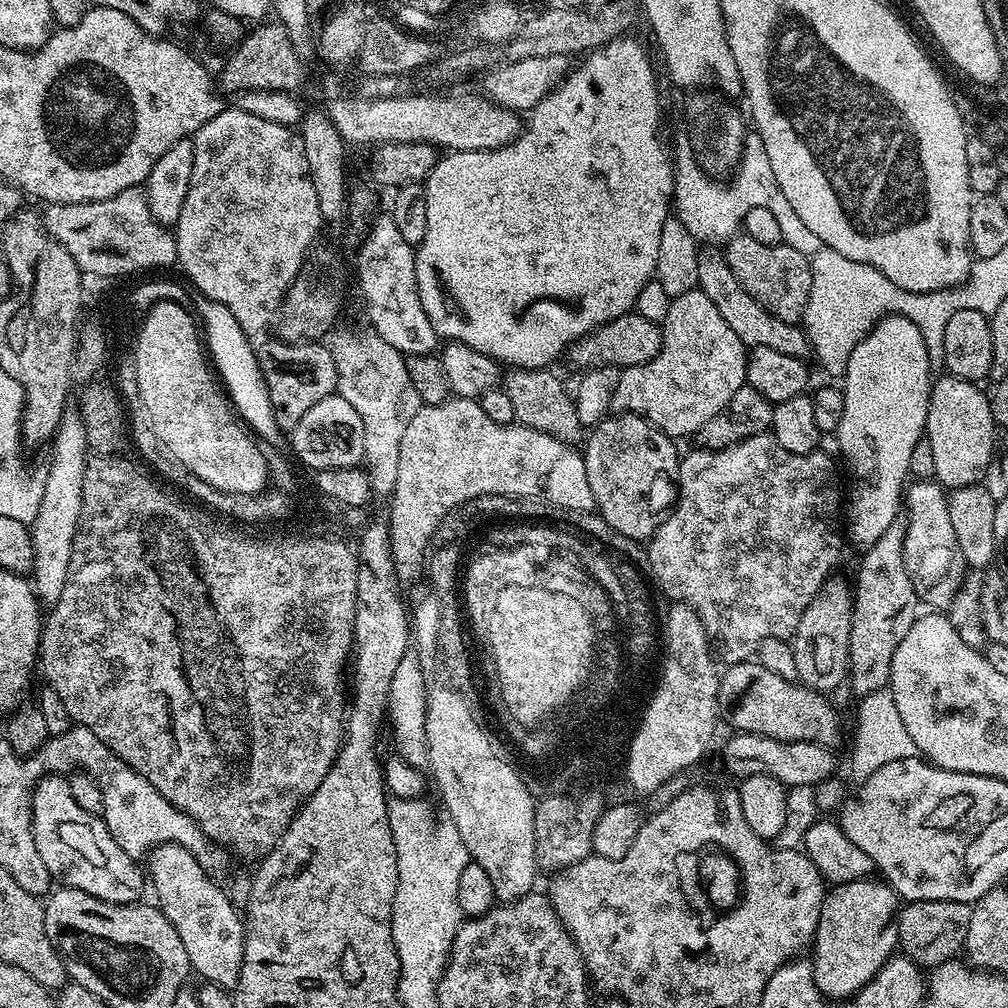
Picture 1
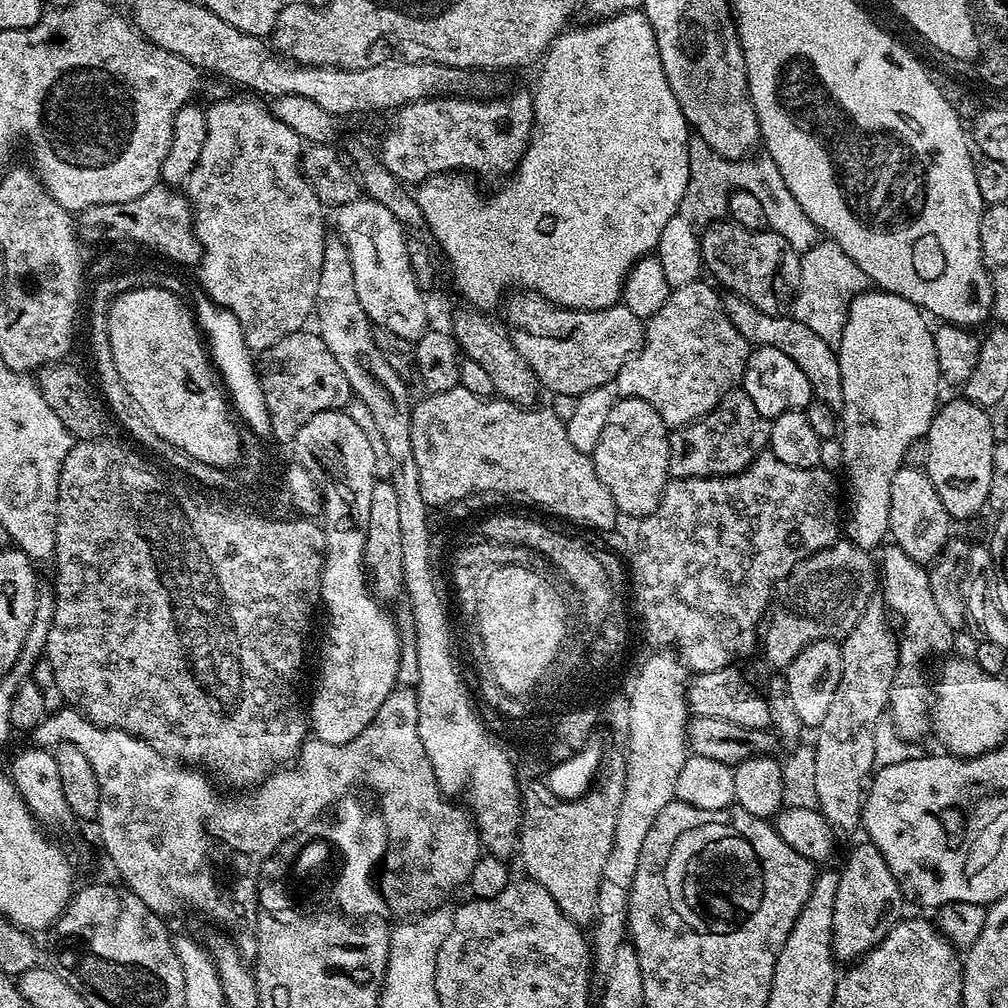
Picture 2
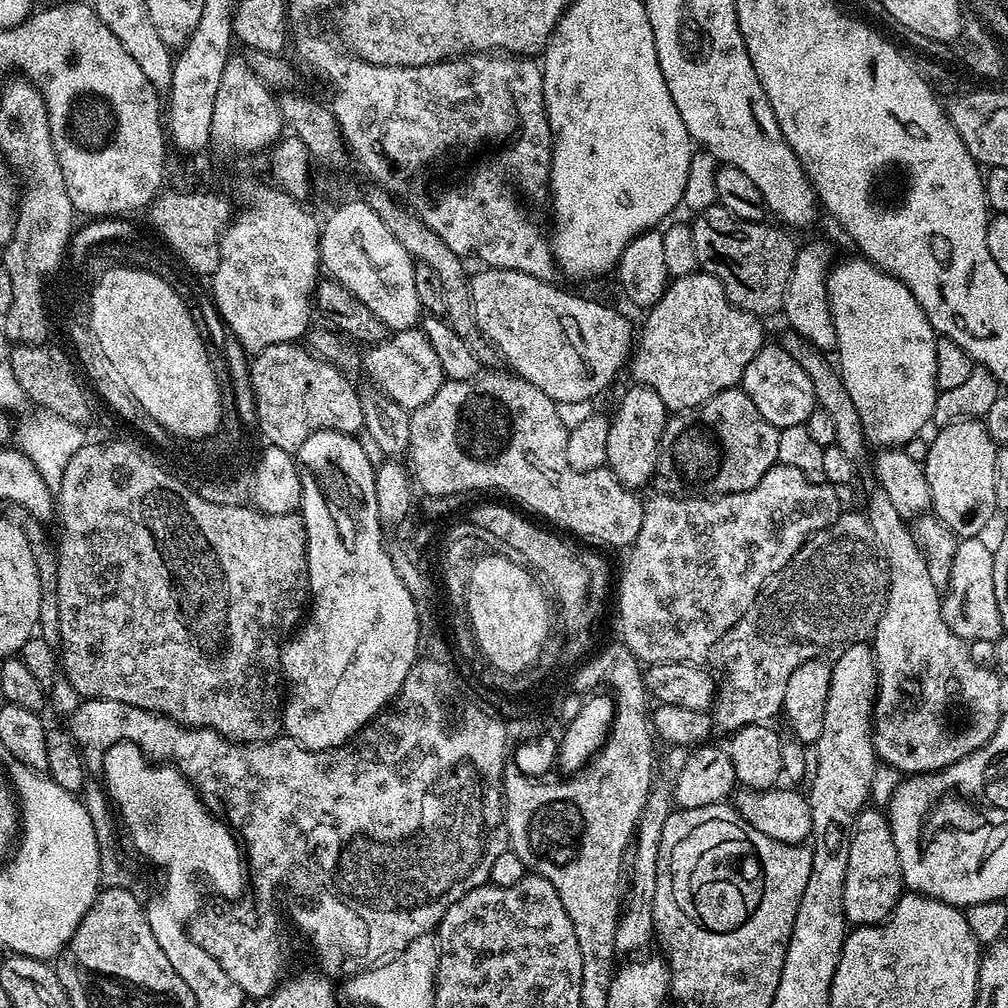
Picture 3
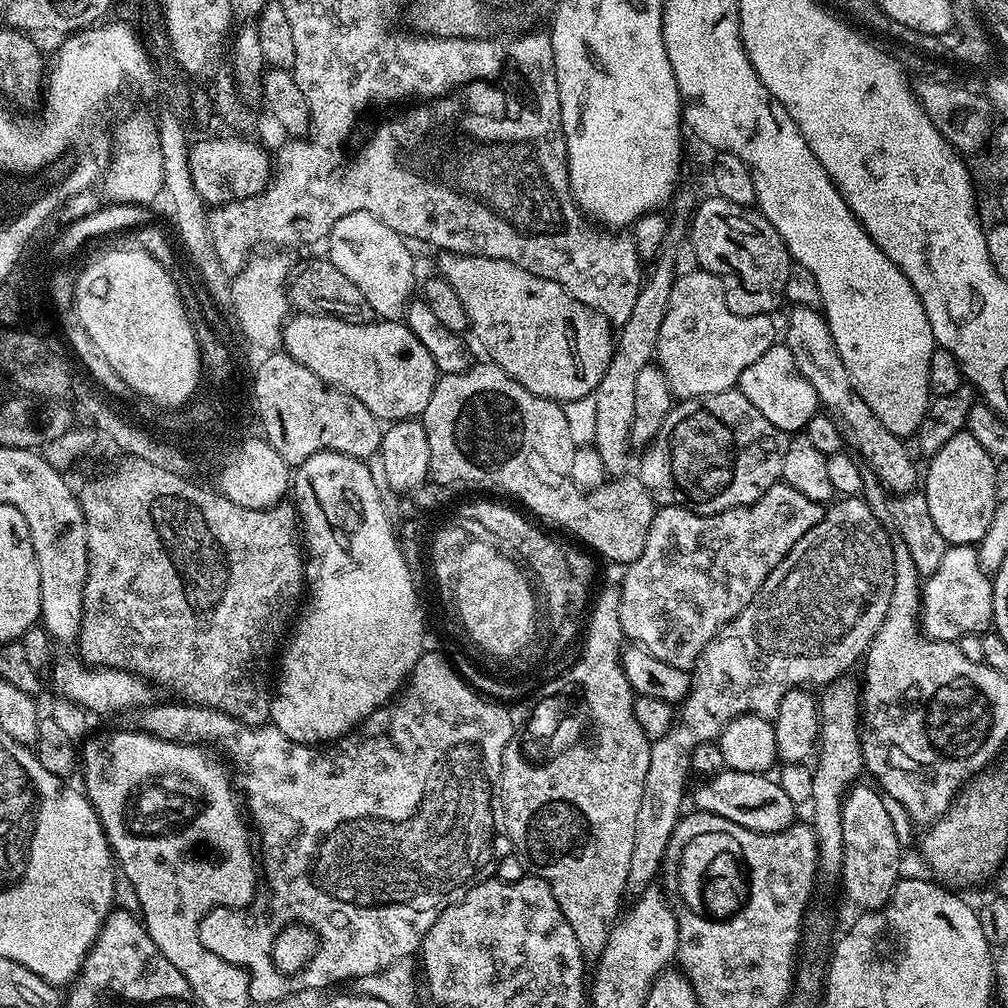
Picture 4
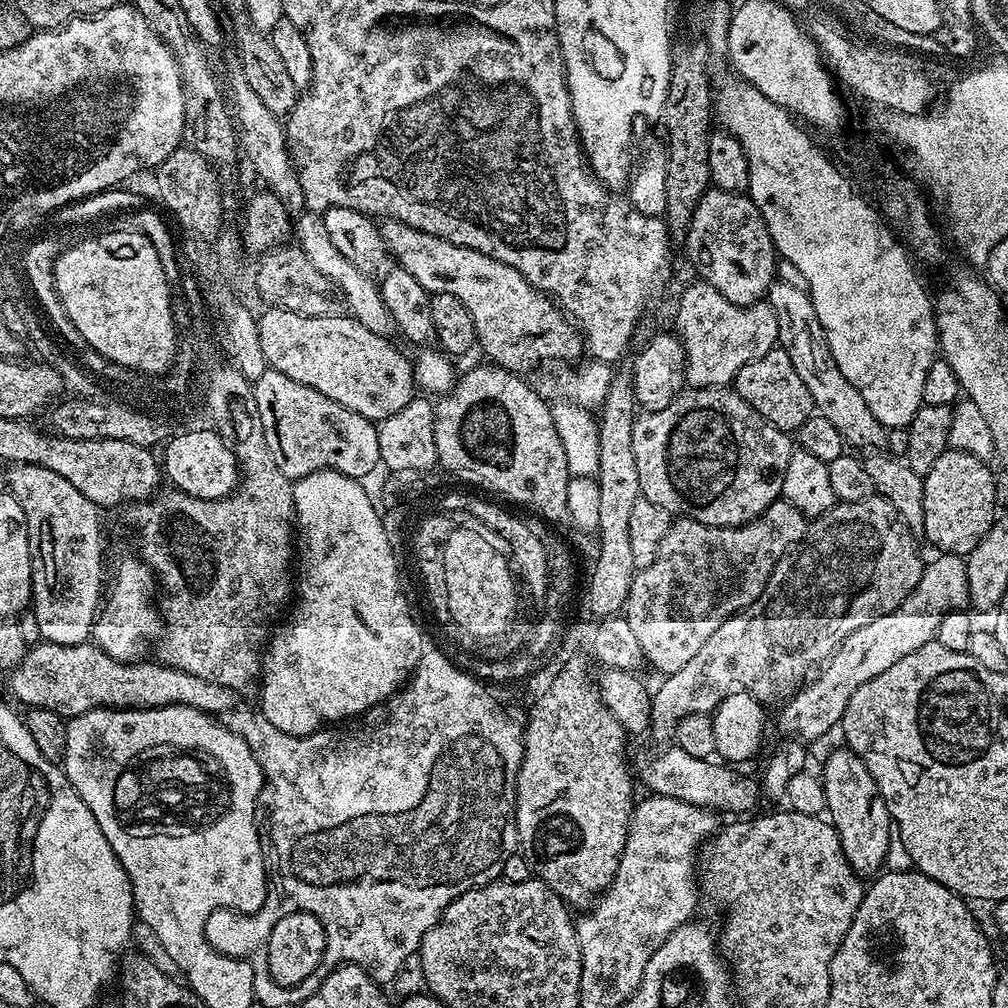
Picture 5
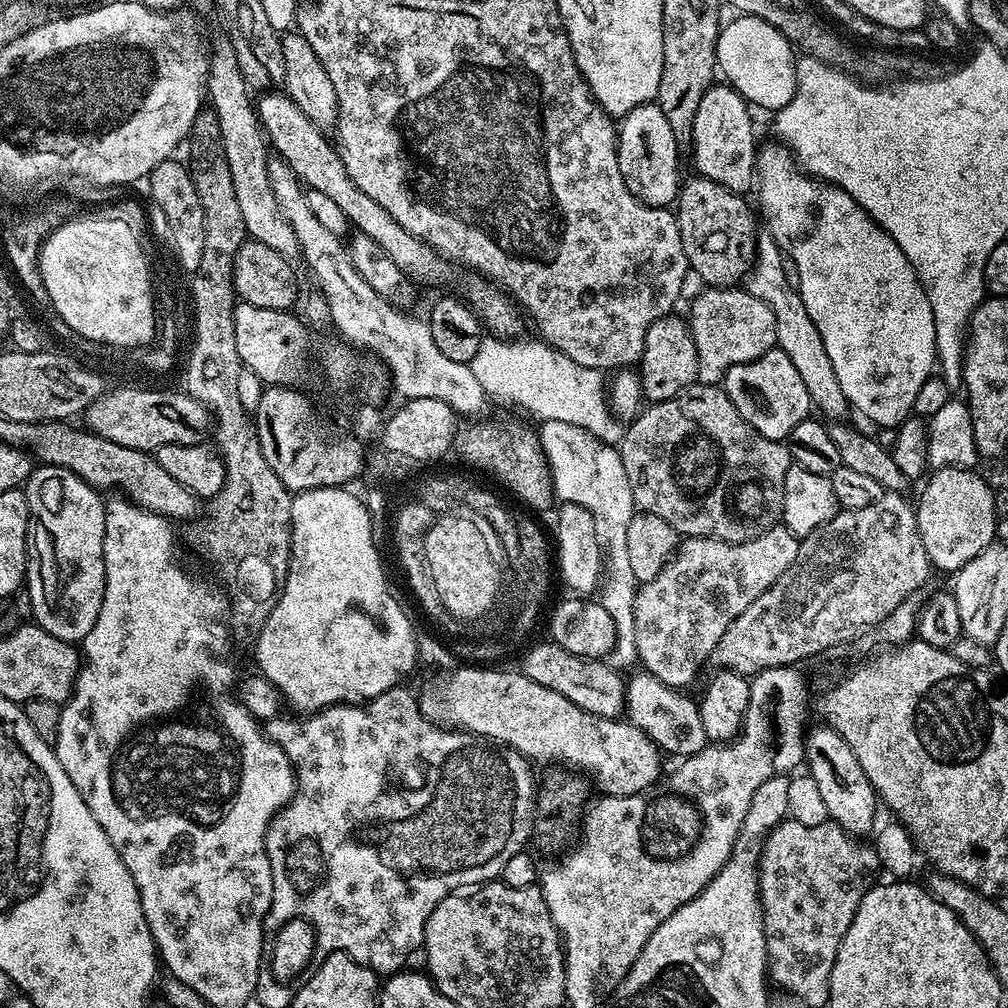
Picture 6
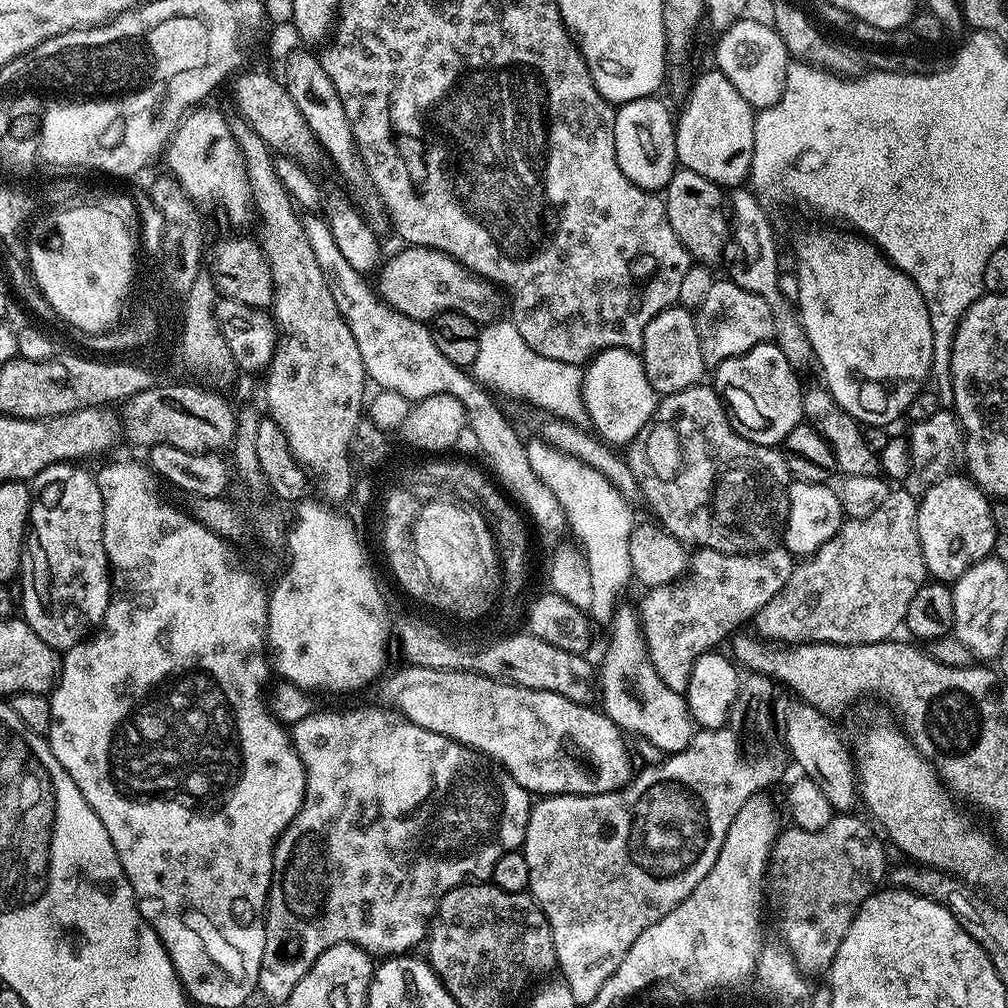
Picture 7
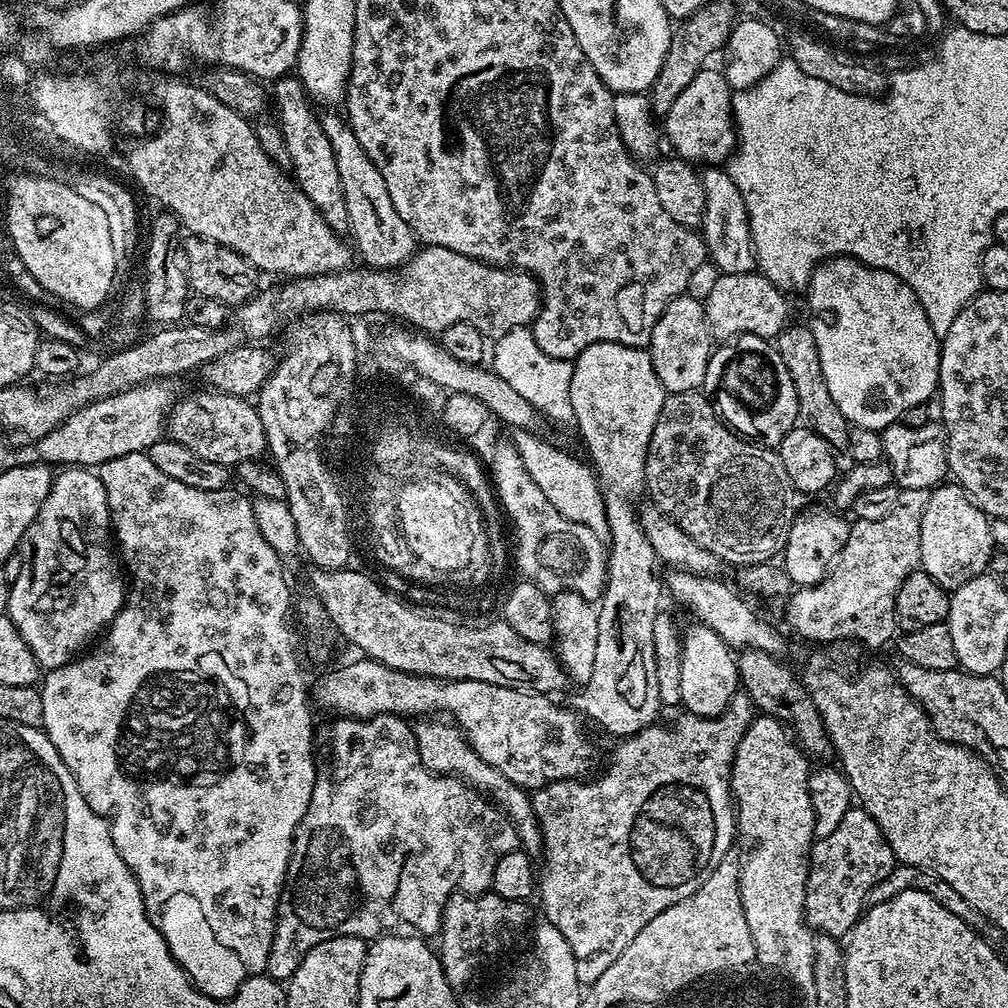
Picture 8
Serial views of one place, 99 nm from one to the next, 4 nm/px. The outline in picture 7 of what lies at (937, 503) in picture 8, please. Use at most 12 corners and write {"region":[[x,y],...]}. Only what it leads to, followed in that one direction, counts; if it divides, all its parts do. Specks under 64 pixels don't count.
{"region":[[967,475],[916,506],[928,576],[954,582],[996,541],[989,497]]}

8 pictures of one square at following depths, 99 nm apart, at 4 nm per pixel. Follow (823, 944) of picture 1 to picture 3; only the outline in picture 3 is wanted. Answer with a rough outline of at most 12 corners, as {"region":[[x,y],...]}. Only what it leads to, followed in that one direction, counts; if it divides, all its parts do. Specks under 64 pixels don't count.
{"region":[[865,807],[846,861],[849,925],[882,924],[905,891],[887,815]]}

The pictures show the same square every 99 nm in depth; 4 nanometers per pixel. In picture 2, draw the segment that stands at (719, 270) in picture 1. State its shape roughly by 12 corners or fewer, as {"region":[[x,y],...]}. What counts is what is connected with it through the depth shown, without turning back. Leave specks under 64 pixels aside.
{"region":[[728,294],[734,330],[774,346],[810,378],[813,397],[843,408],[840,357],[810,326]]}

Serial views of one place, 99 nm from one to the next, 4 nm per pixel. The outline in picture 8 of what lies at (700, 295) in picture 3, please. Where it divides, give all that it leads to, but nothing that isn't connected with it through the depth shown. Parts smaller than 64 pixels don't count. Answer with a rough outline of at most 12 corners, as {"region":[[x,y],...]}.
{"region":[[759,271],[720,274],[704,299],[712,339],[775,338],[785,293]]}

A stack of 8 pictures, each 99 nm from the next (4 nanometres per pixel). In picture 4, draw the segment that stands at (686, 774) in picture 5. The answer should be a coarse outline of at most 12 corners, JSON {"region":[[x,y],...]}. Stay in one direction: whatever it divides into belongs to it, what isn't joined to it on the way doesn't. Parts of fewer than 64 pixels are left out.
{"region":[[725,770],[690,800],[746,830],[781,832],[797,805],[771,775]]}

